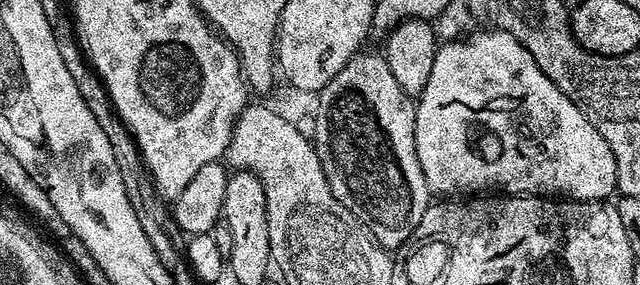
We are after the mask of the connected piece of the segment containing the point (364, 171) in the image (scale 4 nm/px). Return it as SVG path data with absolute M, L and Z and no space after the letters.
M367 52L356 53L345 67L341 67L341 71L337 71L337 75L333 75L333 79L329 79L327 86L319 90L313 144L335 198L373 234L382 249L395 251L405 243L405 239L409 239L409 235L413 235L417 223L421 223L421 215L425 215L428 205L432 204L433 194L425 183L417 159L416 102L405 95L397 79L393 79L387 58L378 52Z

